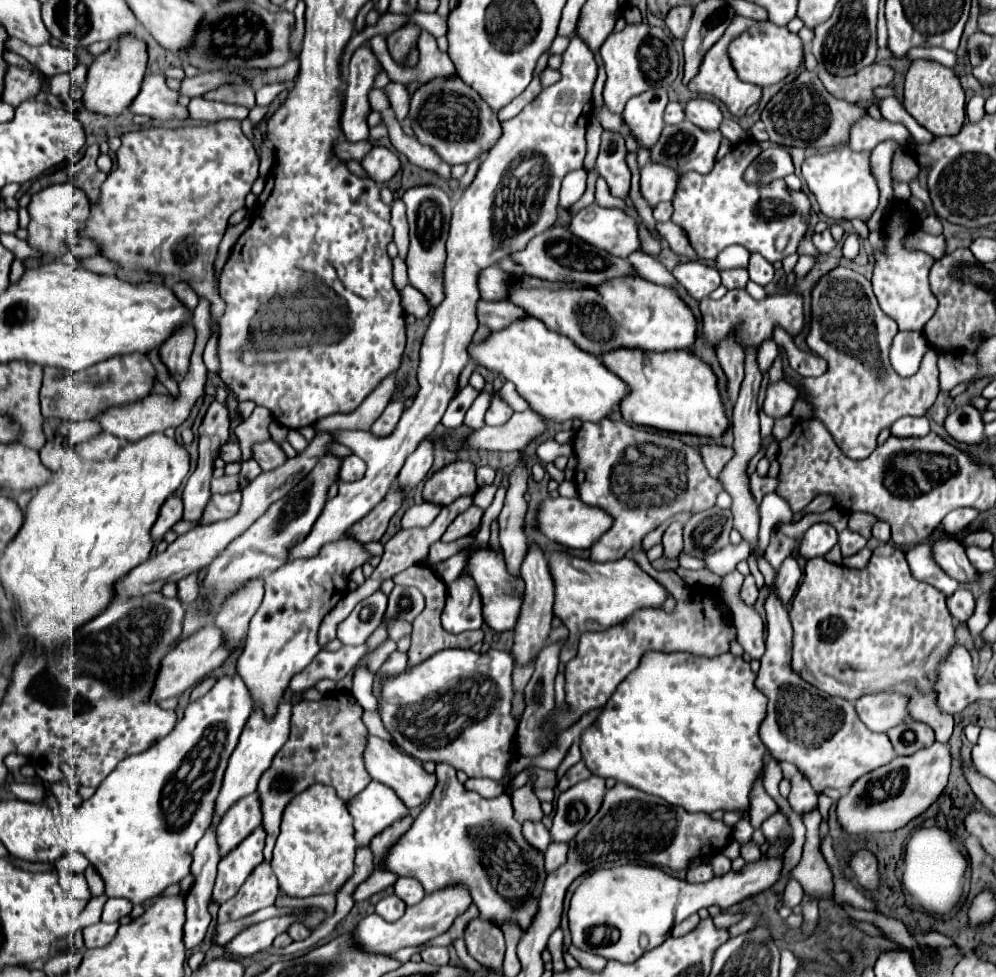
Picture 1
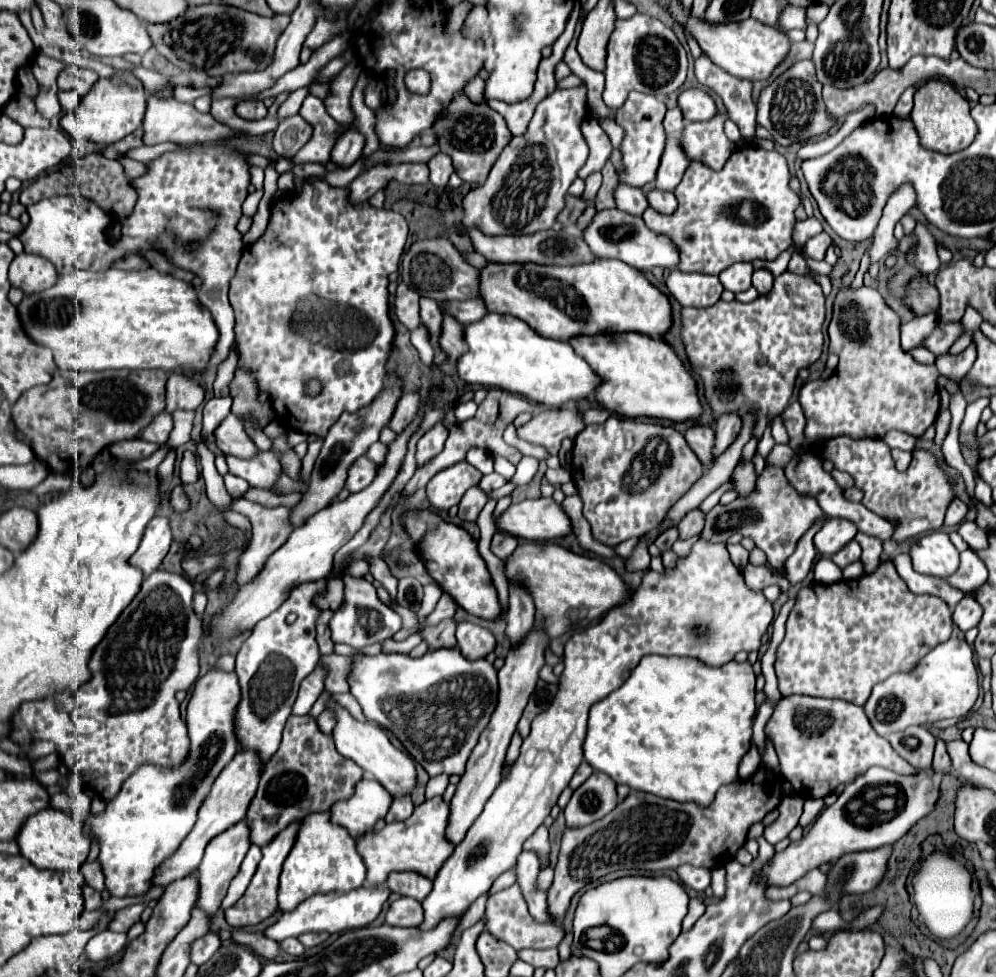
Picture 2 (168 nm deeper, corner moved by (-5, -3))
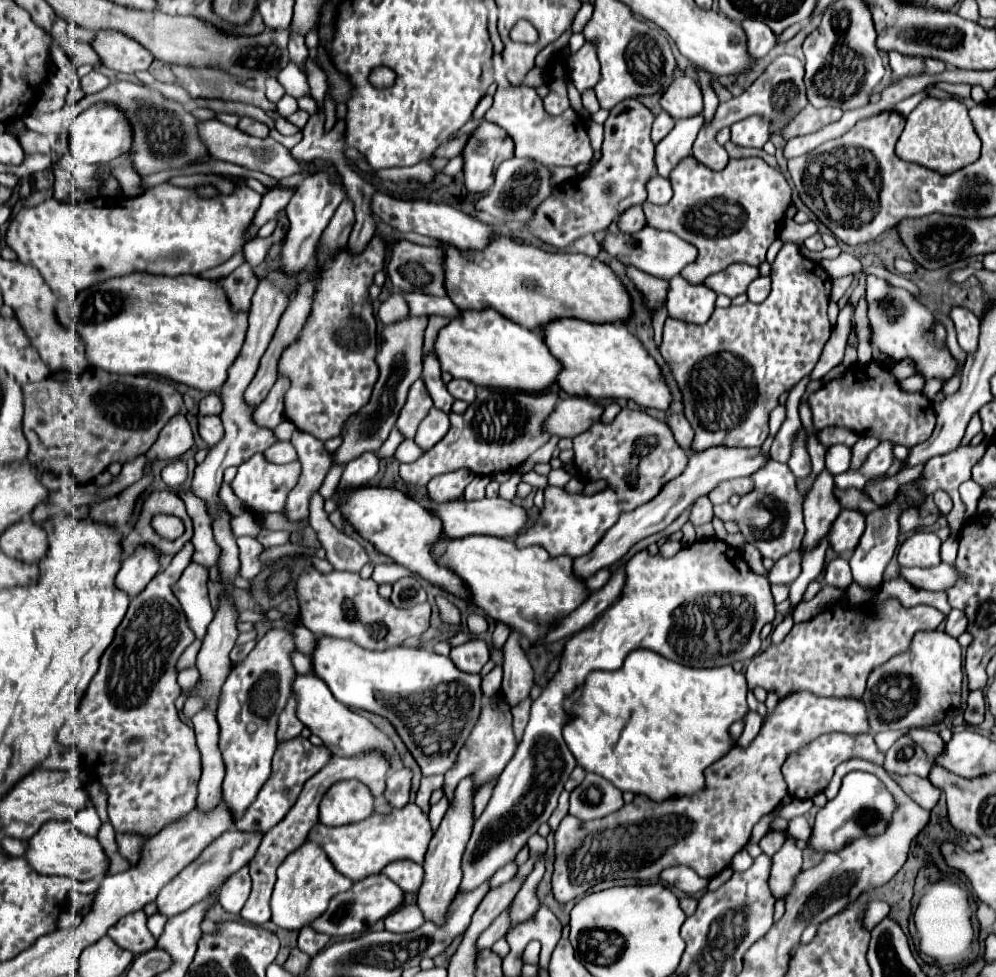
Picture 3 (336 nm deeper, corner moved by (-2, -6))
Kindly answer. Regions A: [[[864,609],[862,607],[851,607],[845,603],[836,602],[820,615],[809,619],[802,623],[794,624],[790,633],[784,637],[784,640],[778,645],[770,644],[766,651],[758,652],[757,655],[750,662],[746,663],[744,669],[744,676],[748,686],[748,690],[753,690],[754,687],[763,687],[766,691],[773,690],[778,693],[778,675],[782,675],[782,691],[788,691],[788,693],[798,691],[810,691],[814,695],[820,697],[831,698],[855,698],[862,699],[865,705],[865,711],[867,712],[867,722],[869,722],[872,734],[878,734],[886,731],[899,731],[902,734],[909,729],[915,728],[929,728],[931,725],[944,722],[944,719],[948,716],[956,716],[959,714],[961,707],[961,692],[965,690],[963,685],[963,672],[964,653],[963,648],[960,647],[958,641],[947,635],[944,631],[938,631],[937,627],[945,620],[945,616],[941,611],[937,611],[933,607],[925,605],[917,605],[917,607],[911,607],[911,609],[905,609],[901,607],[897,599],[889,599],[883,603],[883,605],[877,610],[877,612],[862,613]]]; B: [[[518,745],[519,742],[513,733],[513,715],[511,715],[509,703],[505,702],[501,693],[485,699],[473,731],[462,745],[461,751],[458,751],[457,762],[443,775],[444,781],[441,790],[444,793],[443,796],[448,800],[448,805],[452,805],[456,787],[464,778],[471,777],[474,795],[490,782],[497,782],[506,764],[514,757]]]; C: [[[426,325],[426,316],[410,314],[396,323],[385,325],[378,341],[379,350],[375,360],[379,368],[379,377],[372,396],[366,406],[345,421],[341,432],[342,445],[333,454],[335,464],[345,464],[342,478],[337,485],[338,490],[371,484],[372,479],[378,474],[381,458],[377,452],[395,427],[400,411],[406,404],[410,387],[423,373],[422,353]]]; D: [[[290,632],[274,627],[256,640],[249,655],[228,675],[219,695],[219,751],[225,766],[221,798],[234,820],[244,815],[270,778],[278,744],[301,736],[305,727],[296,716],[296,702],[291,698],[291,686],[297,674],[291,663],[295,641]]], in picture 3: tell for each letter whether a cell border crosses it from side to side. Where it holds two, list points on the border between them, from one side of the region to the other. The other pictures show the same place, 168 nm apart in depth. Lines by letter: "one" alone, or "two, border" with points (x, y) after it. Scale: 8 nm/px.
A: two, border (936, 629), (918, 629), (904, 650), (877, 666), (867, 677), (861, 697)
B: one
C: two, border (376, 452), (362, 452), (345, 464)
D: two, border (290, 697), (277, 715), (275, 731), (277, 744)

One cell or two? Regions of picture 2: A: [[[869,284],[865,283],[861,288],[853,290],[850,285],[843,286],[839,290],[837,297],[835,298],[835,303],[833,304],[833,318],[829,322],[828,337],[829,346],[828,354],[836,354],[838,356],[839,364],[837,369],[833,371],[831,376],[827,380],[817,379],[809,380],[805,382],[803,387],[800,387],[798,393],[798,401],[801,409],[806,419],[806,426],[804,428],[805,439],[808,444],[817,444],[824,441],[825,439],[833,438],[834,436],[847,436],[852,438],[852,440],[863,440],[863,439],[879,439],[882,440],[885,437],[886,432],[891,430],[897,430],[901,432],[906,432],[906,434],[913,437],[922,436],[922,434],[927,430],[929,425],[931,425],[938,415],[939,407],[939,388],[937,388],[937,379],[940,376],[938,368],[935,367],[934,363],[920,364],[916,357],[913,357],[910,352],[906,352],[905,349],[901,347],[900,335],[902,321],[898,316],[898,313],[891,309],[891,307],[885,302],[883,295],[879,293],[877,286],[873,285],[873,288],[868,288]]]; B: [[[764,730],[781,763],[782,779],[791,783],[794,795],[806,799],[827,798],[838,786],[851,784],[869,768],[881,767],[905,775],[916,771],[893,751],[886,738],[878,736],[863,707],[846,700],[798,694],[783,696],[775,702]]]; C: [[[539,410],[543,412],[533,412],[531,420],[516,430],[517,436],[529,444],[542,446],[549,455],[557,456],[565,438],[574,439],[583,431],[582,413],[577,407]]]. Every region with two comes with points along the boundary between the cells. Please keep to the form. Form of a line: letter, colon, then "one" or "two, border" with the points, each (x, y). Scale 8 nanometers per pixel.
A: one
B: one
C: one

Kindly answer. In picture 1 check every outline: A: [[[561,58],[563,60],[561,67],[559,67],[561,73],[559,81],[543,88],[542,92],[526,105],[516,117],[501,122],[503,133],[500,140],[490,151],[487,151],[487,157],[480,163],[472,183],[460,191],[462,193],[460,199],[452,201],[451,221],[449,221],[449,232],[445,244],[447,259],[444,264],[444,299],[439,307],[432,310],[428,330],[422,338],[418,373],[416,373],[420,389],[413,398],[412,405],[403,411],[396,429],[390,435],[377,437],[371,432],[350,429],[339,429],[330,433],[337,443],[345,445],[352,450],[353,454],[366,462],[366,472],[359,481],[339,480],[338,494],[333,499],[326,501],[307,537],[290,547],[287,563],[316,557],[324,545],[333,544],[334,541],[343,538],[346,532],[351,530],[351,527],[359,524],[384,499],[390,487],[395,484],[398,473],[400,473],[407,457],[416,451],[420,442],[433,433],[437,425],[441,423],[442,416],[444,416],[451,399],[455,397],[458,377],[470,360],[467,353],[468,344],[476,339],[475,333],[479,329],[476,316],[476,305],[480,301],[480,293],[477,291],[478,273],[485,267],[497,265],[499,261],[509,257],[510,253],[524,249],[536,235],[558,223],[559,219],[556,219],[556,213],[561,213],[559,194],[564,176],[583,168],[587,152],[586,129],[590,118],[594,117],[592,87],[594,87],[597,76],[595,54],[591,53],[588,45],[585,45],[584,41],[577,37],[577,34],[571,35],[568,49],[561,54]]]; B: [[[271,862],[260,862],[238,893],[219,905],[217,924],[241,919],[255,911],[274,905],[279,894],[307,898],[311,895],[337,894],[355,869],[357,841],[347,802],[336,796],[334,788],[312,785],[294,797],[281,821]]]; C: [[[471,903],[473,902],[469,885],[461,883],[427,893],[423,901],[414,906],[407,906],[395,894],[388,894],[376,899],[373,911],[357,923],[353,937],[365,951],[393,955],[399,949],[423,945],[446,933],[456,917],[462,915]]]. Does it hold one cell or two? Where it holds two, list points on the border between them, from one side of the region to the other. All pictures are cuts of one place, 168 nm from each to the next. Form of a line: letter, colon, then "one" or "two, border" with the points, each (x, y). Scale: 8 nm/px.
A: one
B: two, border (271, 862), (270, 865), (281, 893)
C: two, border (407, 906), (404, 913), (398, 919), (392, 921), (385, 920), (373, 911)

